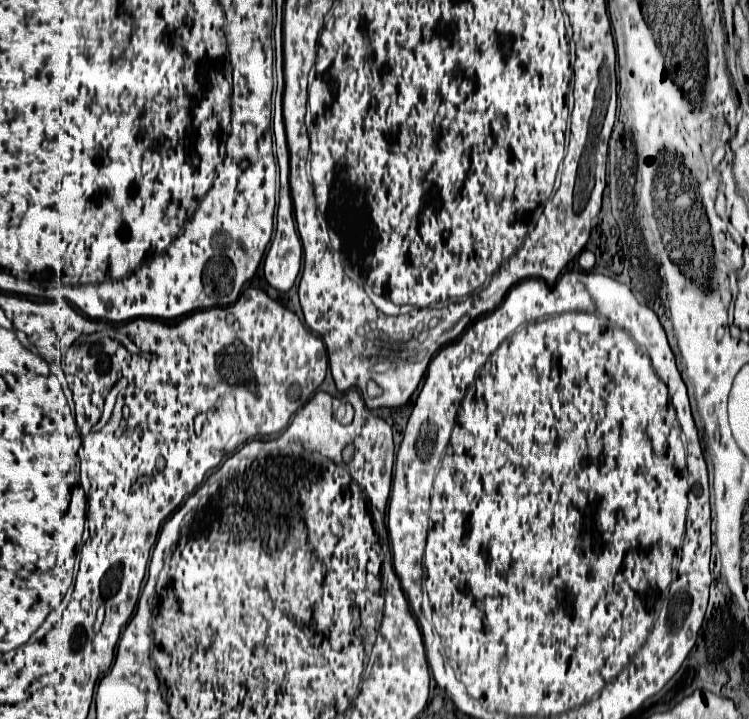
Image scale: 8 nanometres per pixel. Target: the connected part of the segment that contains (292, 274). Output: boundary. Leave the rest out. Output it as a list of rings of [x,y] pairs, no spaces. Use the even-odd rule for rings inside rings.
[[[275,122],[275,144],[277,144],[277,160],[279,160],[279,168],[281,168],[281,190],[279,190],[279,204],[277,204],[277,232],[275,238],[267,250],[265,262],[263,262],[263,276],[269,282],[269,286],[273,286],[279,292],[289,292],[299,276],[301,270],[301,238],[295,230],[295,220],[293,220],[293,200],[291,200],[291,192],[289,192],[289,150],[287,150],[287,140],[285,140],[285,126],[283,122],[277,124]]]

